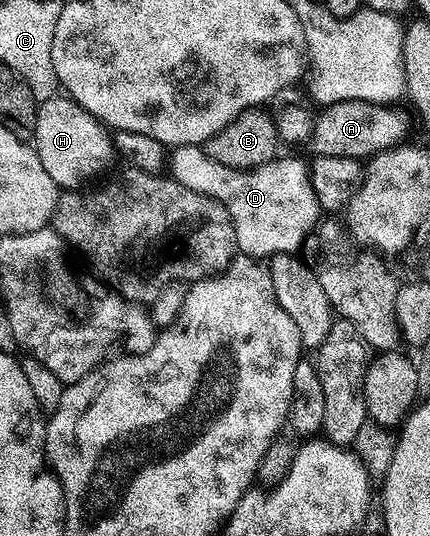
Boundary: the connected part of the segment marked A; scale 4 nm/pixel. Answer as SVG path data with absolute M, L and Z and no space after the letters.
M348 99L342 103L330 103L322 111L316 116L315 129L311 138L313 143L317 142L318 156L321 157L334 155L340 159L365 161L381 151L398 146L402 142L401 137L405 133L404 121L387 105Z

